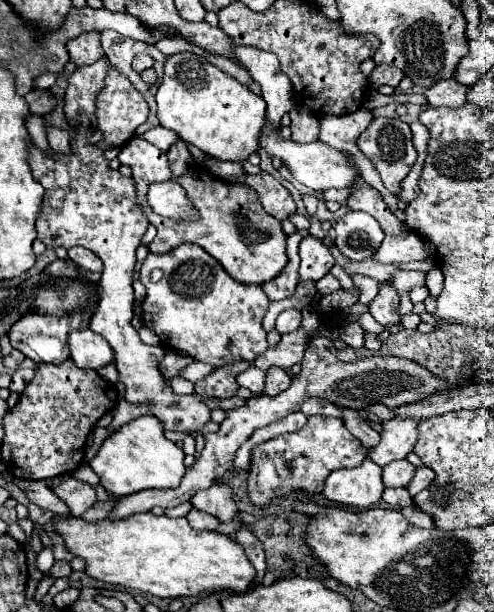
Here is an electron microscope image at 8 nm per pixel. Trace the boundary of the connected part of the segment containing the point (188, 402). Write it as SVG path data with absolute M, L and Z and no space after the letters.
M100 59L92 65L78 67L68 79L64 95L64 115L70 121L78 123L76 135L70 143L72 153L48 155L32 143L28 145L28 165L34 179L46 191L36 219L38 239L48 249L70 249L80 245L102 259L104 271L100 277L100 301L98 311L90 321L90 329L102 335L114 349L114 365L120 373L120 381L126 385L124 399L134 405L150 405L152 415L164 423L166 431L198 433L210 421L210 407L202 403L196 395L176 395L172 391L172 387L158 369L158 363L164 357L164 349L142 343L138 331L130 323L134 303L132 275L136 265L136 249L150 221L146 221L146 215L142 213L142 209L138 209L134 179L122 175L118 169L110 169L110 163L104 157L104 149L90 141L90 135L96 131L96 97L98 89L102 89L104 85L108 67L108 59Z

